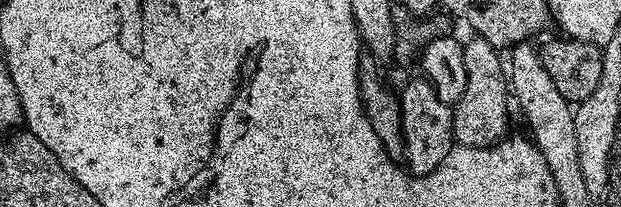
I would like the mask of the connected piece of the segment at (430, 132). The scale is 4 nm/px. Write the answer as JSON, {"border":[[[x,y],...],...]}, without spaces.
{"border":[[[427,80],[412,81],[408,89],[399,90],[400,131],[402,134],[402,152],[408,160],[406,169],[409,174],[424,177],[446,159],[454,144],[452,135],[453,106],[448,105],[433,91]]]}

